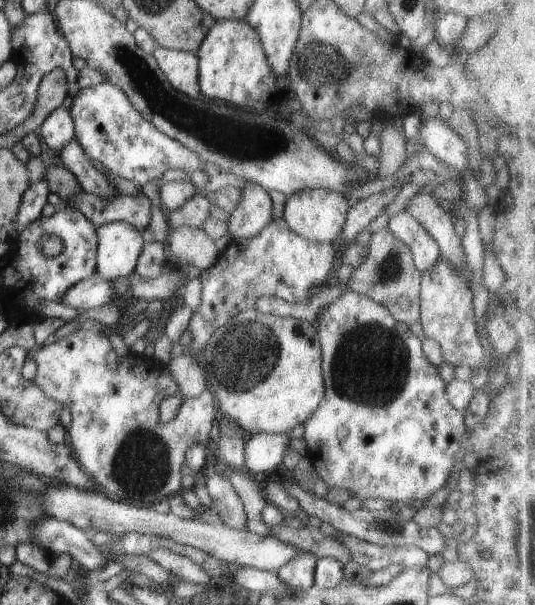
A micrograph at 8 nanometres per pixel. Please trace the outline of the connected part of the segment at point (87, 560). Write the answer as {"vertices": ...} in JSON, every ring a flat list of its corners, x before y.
{"vertices":[[45,518,32,526,33,543,55,554,68,554,89,572,108,565,107,557,93,544,95,533,75,527,68,522]]}

